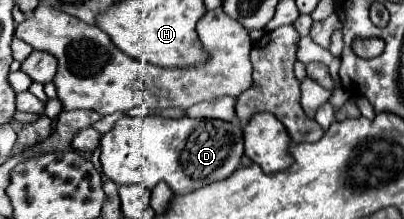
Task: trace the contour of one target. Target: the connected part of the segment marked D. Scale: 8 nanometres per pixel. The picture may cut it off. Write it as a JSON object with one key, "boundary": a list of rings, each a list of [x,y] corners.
{"boundary":[[[121,117],[109,133],[101,137],[101,165],[103,173],[117,185],[139,183],[153,189],[159,181],[165,181],[175,195],[185,195],[203,185],[227,179],[241,161],[243,155],[243,131],[237,123],[225,123],[217,119],[163,119],[163,117]]]}

